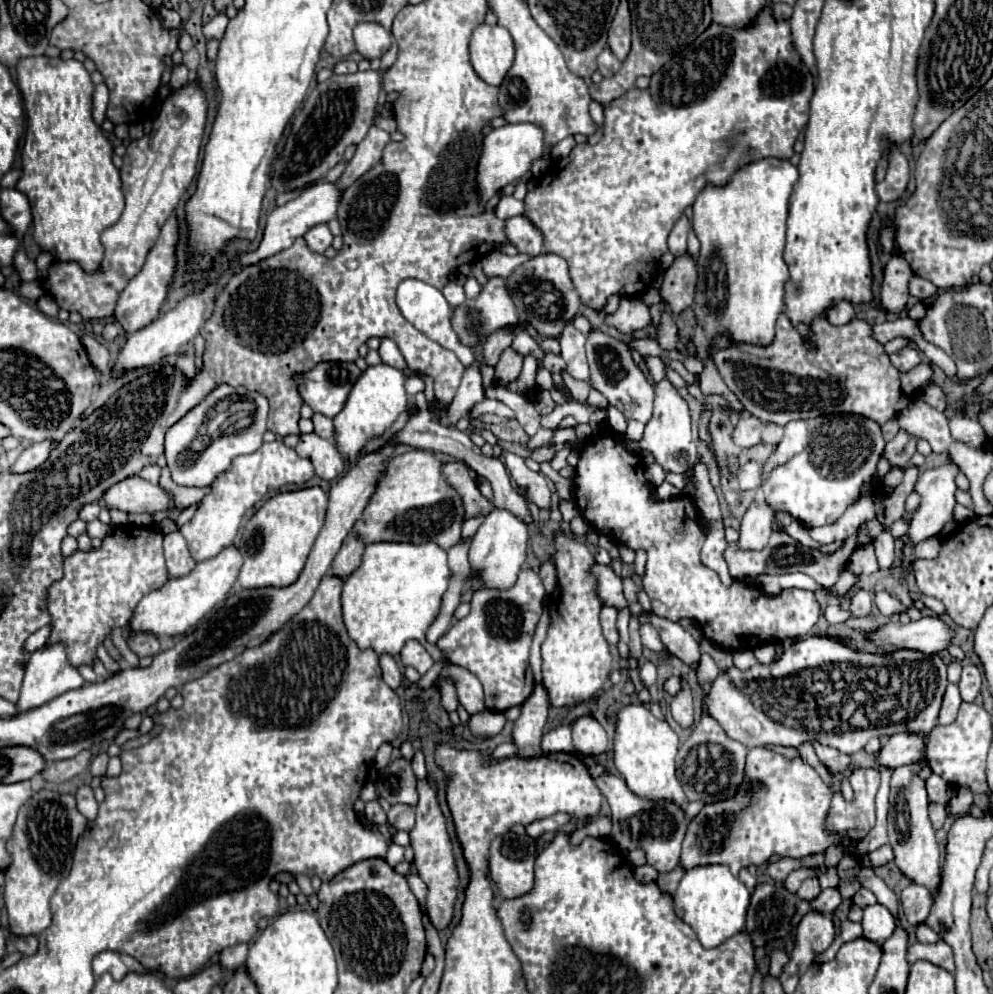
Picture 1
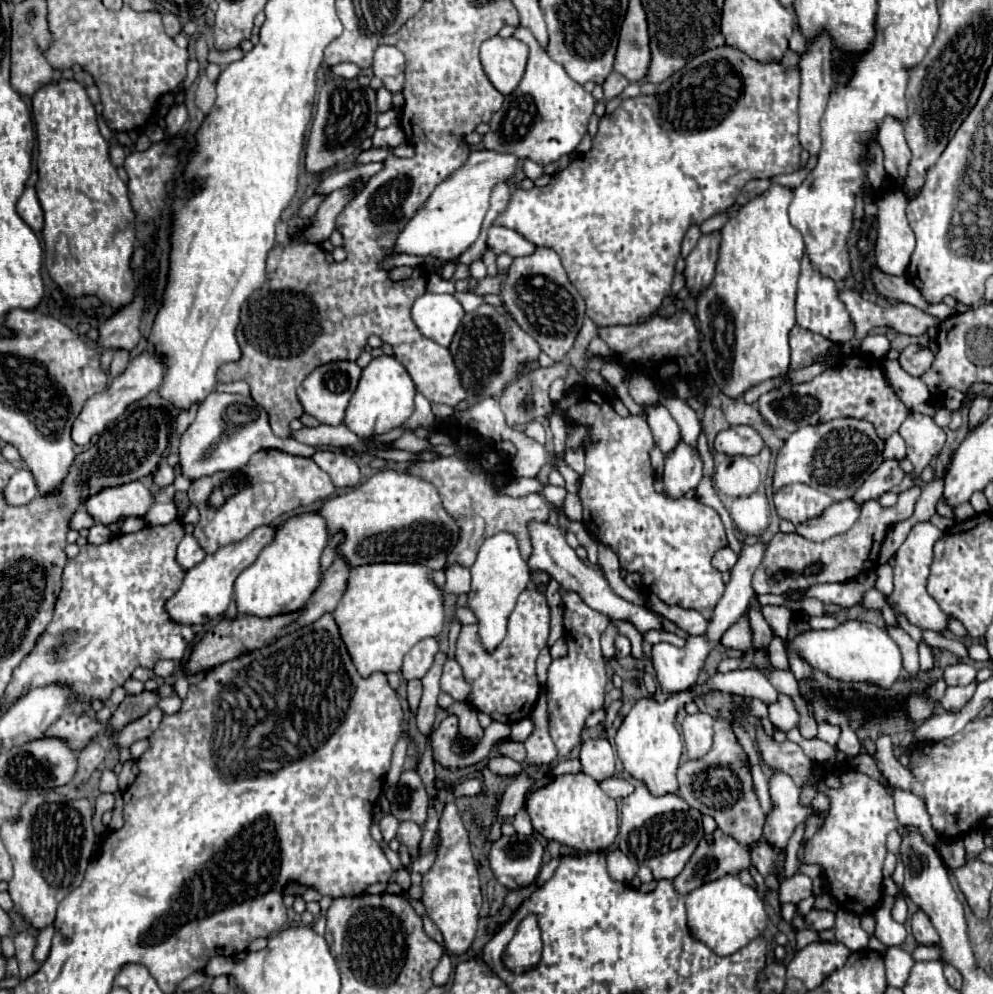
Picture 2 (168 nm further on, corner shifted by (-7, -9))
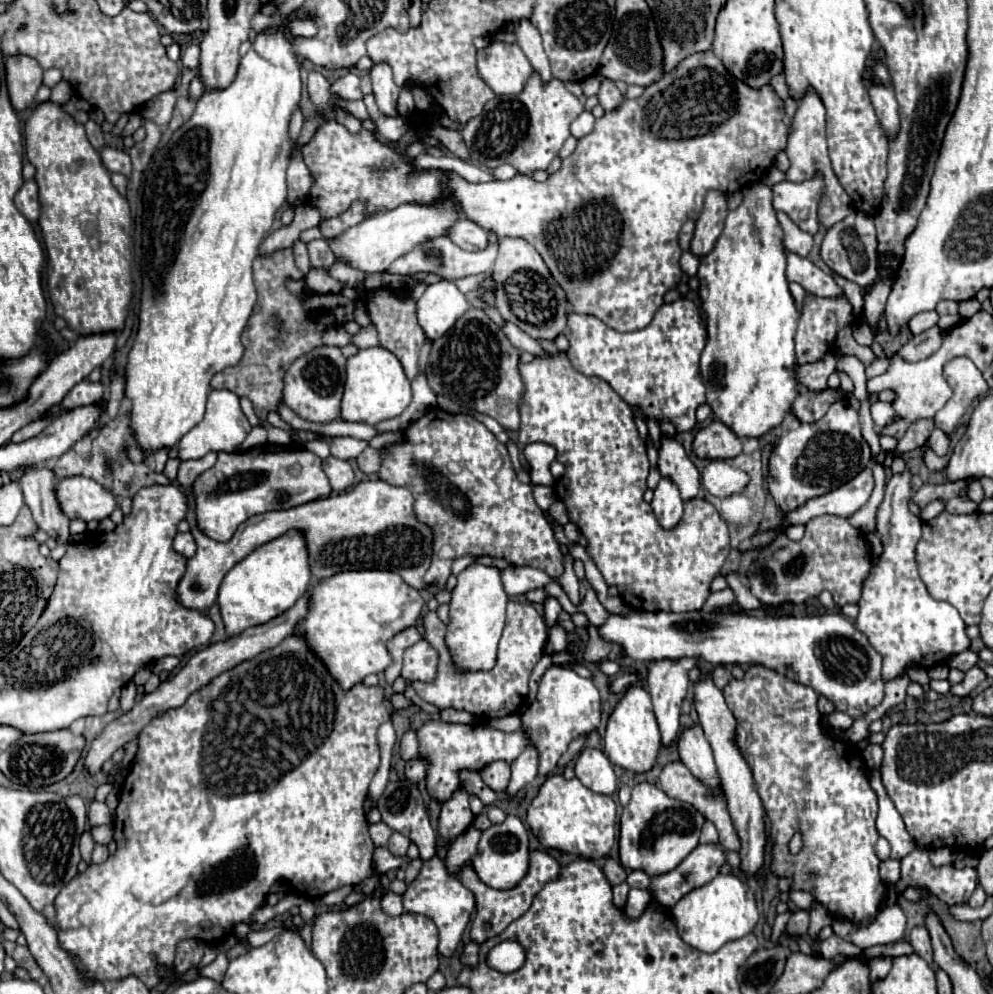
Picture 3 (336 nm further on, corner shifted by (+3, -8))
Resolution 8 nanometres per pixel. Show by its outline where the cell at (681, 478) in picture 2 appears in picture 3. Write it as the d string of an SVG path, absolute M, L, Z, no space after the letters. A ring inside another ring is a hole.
M661 477L659 485L655 489L651 507L653 507L653 513L663 529L673 529L683 517L683 501L679 497L679 491L665 477Z

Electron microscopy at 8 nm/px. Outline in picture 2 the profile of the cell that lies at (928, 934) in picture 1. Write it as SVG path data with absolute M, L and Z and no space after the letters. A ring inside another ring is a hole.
M933 944L933 946L917 946L917 950L913 952L913 958L915 960L941 960L943 952L941 952L941 946L939 944Z

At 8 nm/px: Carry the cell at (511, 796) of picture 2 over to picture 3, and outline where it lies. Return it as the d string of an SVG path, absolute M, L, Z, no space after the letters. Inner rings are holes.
M469 827L463 835L459 835L453 845L447 849L447 855L445 855L445 867L447 871L457 877L465 865L465 861L469 861L475 851L477 851L477 843L479 843L479 835L481 831L477 831L475 827Z

